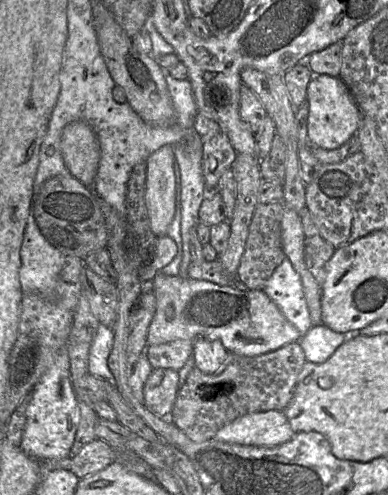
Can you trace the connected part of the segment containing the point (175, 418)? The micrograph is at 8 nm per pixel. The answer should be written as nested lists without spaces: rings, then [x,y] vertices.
[[[298,342],[284,345],[257,356],[229,353],[224,366],[215,374],[206,374],[196,366],[179,388],[169,420],[189,439],[201,443],[235,419],[269,410],[284,411],[289,405],[298,376],[306,359]]]

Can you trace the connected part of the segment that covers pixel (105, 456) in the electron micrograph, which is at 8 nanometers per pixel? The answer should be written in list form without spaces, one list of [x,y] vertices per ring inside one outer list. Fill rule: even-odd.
[[[95,438],[72,457],[71,471],[82,479],[105,469],[114,461],[114,449],[105,441]]]

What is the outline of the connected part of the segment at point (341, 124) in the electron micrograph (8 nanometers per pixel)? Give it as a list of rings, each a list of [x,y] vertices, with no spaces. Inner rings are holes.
[[[315,75],[307,87],[309,108],[307,133],[311,146],[334,150],[346,143],[356,132],[362,113],[345,83],[337,76]]]

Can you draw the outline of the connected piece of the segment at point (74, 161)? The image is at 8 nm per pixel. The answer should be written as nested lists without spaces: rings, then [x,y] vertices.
[[[82,121],[67,124],[62,131],[60,148],[69,172],[92,189],[99,166],[100,147],[91,127]]]

